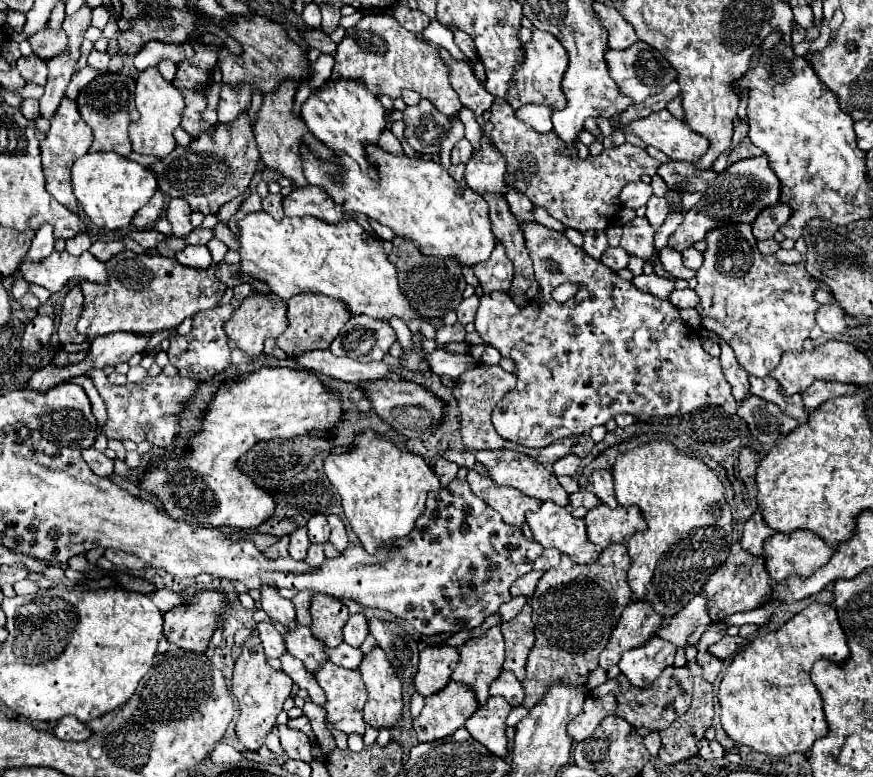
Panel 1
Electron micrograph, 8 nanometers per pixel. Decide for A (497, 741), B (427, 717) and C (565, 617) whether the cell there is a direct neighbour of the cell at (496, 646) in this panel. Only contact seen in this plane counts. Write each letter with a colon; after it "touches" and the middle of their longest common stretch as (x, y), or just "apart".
A: touches (484, 702)
B: touches (467, 688)
C: apart

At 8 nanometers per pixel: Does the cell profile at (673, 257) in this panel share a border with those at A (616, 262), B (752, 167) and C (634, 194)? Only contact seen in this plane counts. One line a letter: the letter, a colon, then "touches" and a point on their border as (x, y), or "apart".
A: apart
B: touches (673, 249)
C: apart

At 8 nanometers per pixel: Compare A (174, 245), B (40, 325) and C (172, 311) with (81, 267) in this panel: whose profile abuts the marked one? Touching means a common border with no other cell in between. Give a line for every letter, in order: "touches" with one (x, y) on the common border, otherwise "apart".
A: apart
B: apart
C: touches (99, 283)

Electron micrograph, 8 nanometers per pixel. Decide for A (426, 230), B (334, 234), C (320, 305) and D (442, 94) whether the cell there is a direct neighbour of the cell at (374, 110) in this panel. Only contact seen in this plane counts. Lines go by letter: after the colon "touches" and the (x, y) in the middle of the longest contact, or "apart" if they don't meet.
A: touches (360, 166)
B: apart
C: apart
D: touches (360, 83)

